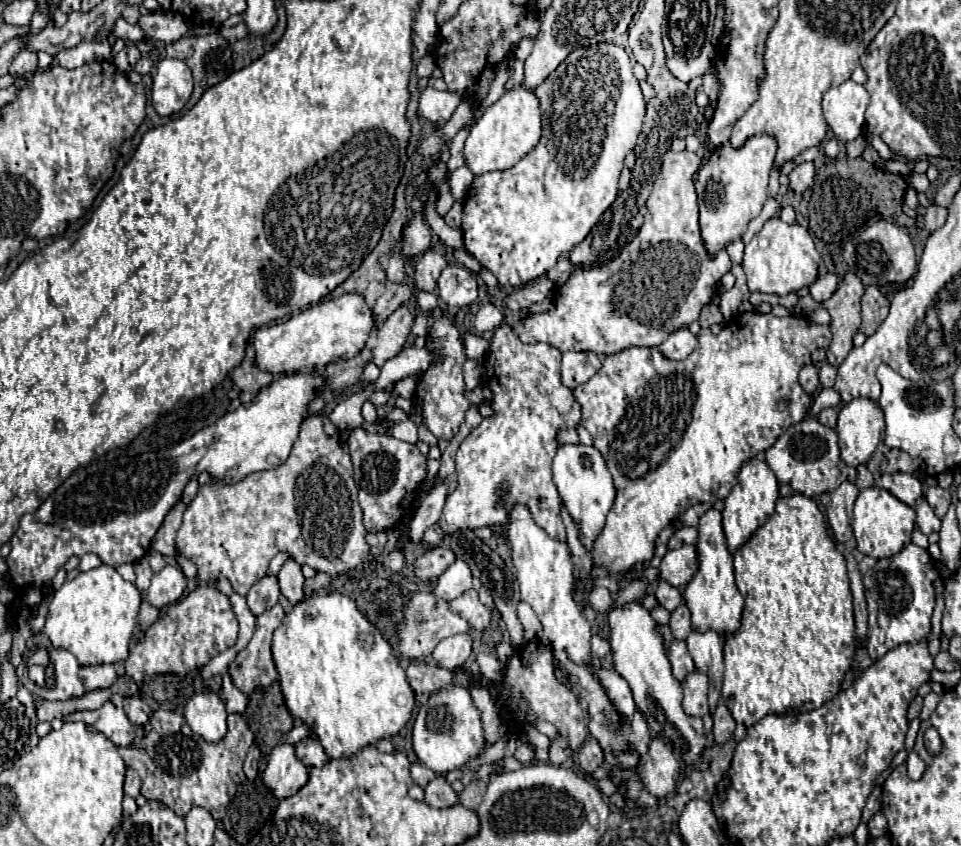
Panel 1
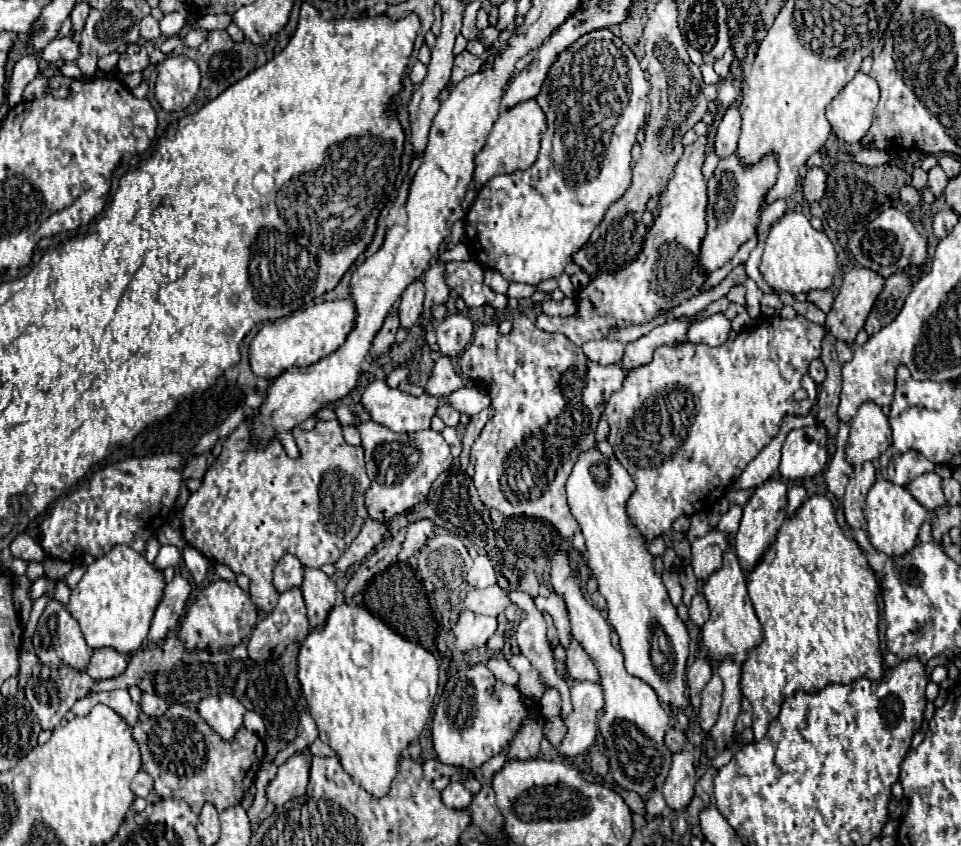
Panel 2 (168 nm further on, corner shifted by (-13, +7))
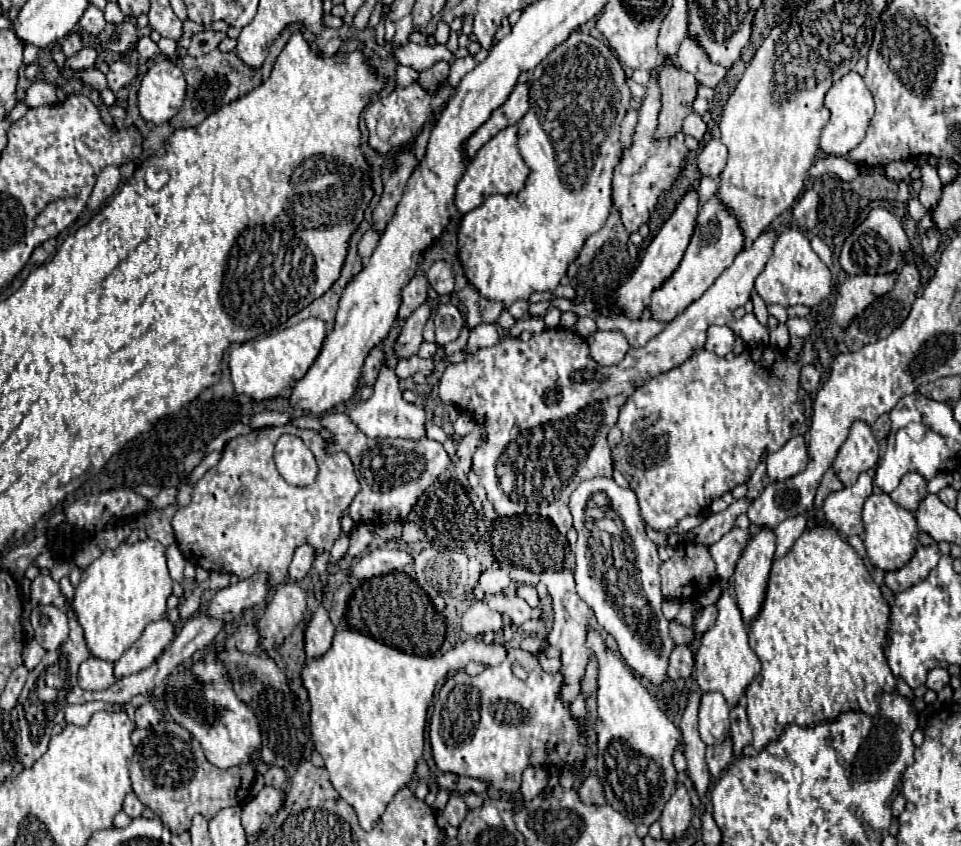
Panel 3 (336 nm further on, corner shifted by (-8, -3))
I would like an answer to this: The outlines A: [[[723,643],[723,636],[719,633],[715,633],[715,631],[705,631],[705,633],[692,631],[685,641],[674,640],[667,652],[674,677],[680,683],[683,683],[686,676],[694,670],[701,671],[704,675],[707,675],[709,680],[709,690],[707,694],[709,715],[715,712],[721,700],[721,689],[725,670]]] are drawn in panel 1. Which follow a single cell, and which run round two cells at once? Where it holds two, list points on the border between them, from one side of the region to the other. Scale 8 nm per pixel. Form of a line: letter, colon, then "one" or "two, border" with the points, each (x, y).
A: two, border (685, 641), (687, 651), (696, 669)

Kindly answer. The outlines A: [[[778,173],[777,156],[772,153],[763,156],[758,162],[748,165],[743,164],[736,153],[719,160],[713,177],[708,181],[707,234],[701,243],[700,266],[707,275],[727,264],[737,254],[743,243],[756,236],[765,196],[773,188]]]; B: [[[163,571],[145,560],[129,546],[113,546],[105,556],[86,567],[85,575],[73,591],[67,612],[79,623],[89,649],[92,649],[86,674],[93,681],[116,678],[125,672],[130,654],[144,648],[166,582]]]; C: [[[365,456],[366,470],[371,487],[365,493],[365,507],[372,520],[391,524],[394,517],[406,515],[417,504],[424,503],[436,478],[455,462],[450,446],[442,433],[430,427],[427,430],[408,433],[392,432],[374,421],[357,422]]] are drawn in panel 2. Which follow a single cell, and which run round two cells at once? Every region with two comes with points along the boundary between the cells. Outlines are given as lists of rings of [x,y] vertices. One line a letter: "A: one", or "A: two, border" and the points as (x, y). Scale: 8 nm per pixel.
A: one
B: two, border (92, 651), (101, 647), (113, 647), (127, 656)
C: one

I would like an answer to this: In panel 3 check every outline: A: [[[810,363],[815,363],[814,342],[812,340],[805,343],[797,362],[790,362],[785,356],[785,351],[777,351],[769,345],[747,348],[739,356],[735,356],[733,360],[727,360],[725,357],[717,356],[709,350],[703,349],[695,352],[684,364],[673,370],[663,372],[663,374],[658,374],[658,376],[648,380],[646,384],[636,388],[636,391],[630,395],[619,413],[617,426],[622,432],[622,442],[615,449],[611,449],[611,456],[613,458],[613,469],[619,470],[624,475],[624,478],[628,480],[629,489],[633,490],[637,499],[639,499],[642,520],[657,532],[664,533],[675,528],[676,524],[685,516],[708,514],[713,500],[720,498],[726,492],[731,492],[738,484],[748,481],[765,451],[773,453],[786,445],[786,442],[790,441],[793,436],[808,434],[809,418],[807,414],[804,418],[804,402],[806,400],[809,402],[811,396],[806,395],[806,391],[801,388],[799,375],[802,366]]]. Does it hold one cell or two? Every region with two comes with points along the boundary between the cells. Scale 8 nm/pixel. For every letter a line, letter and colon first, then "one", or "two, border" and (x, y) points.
A: one

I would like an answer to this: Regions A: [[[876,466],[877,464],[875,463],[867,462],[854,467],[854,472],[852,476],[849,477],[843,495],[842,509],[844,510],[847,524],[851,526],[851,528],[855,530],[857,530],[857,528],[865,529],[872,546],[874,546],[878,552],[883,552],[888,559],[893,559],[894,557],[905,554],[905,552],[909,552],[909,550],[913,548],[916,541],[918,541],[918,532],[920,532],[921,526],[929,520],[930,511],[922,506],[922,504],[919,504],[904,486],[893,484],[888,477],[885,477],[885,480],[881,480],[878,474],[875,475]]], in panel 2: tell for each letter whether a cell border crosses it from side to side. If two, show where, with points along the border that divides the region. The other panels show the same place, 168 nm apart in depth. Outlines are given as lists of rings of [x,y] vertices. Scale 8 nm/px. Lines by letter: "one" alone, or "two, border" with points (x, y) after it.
A: two, border (878, 477), (866, 493), (863, 506), (865, 529)

